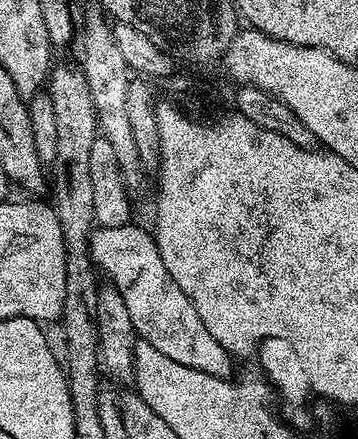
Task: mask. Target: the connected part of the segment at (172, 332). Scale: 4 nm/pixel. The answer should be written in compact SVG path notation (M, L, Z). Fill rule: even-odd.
M131 222L119 228L98 226L90 233L89 257L96 265L97 271L103 277L106 275L110 279L107 281L112 282L113 287L117 288L124 298L124 306L128 306L128 318L132 318L132 326L141 339L156 346L156 350L160 350L160 354L165 354L167 358L172 358L172 362L180 362L180 366L192 366L192 370L212 374L221 380L231 379L235 375L233 373L235 357L231 356L228 350L224 350L224 346L220 346L220 342L212 338L208 326L200 322L200 314L196 314L196 306L192 306L188 294L184 294L184 290L176 286L172 274L168 274L164 266L164 258L160 258L160 250L156 246L153 235L147 229L145 232L144 229L137 228L136 224Z

